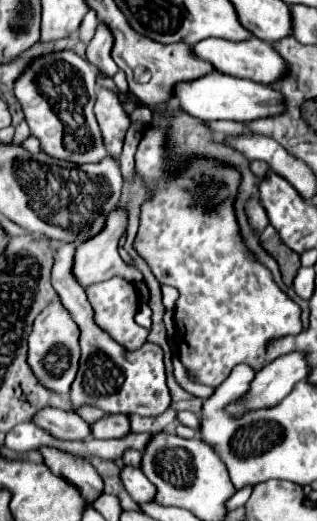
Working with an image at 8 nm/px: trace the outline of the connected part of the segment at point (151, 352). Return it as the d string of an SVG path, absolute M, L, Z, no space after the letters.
M62 245L56 251L54 257L56 261L52 269L52 285L62 305L80 327L82 355L80 355L80 369L68 393L70 403L74 407L92 405L106 413L124 413L124 415L156 417L164 413L170 405L170 391L166 385L162 349L156 343L144 343L136 351L126 351L116 341L112 341L112 337L104 329L96 325L92 317L94 311L86 299L84 289L76 283L76 279L72 279L72 257L74 257L74 245Z

